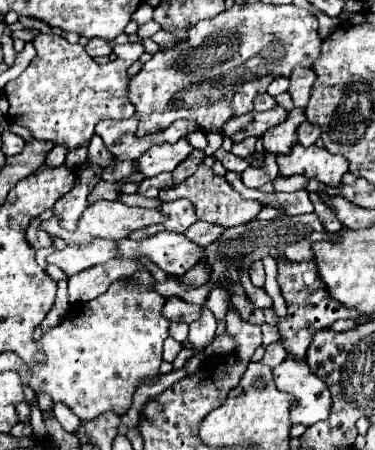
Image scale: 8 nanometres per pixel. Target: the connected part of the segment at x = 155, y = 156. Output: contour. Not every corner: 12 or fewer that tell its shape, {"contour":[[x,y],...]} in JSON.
{"contour":[[187,137],[137,159],[145,177],[173,171],[193,147]]}

